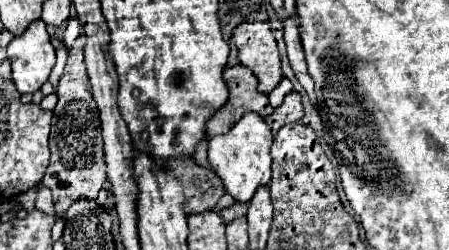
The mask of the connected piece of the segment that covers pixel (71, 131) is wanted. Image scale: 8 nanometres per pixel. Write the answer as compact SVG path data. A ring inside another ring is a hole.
M80 35L69 51L64 73L58 85L58 103L52 117L52 131L50 131L50 165L42 183L52 191L54 199L54 213L58 217L66 215L68 207L78 199L96 199L98 191L106 181L106 163L102 151L102 135L100 135L100 121L98 111L94 105L90 79L84 65L84 44L86 36Z

